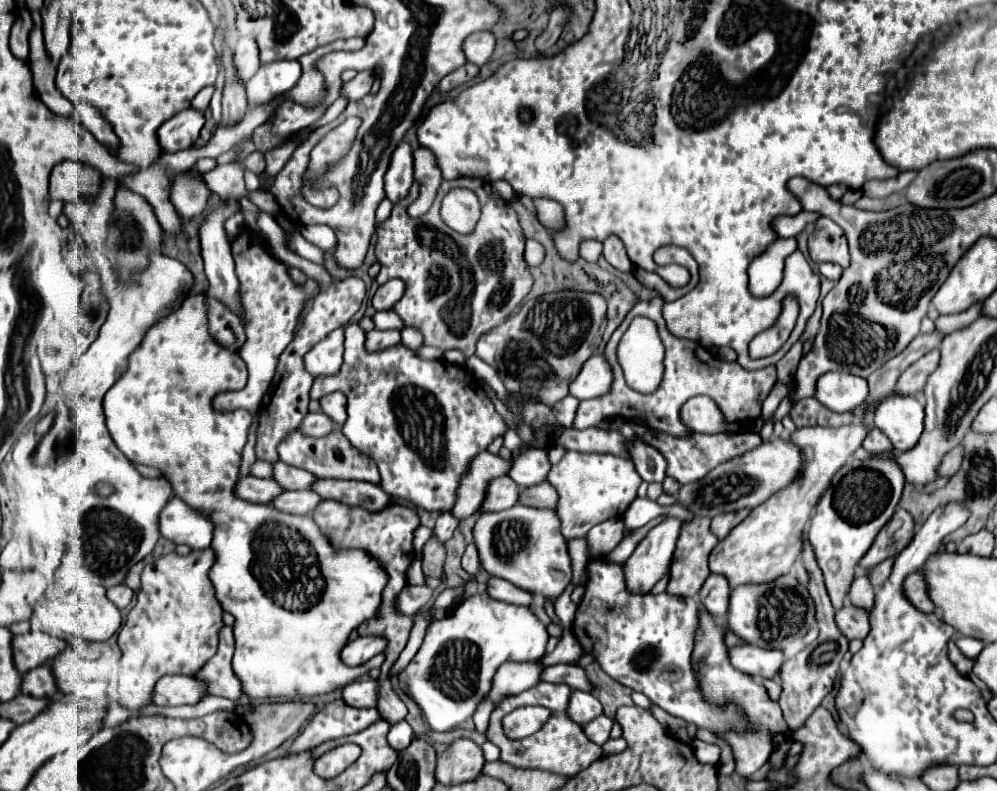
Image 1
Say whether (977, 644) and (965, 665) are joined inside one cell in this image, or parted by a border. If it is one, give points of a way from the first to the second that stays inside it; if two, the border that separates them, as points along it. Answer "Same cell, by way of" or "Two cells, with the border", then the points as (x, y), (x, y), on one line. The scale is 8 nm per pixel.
Two cells, with the border (953, 639), (955, 645), (957, 645), (957, 647), (959, 648), (959, 651), (965, 657), (968, 657), (969, 659), (975, 661)

